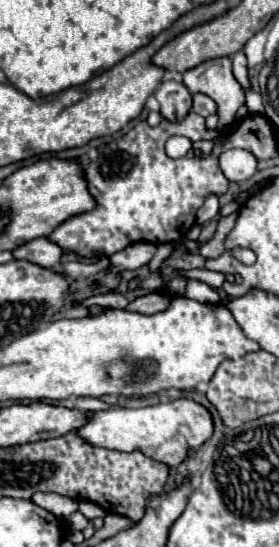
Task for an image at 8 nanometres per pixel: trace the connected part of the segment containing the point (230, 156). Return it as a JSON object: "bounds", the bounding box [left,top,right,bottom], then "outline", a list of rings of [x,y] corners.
{"bounds":[220,149,258,181],"outline":[[[228,149],[220,155],[220,169],[228,181],[246,181],[258,171],[258,161],[246,149]]]}

